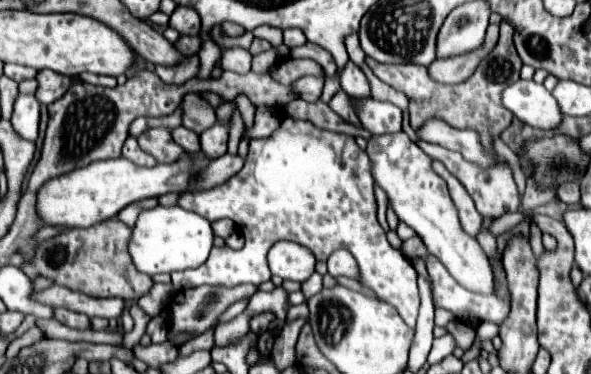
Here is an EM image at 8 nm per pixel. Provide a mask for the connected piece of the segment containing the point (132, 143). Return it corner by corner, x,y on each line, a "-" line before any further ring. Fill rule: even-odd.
130,136
126,140
124,150
122,150
122,156
128,158
128,160
132,160
138,166
154,166
156,164
156,160
150,154
146,154
146,152
142,152
142,148
138,148
138,140
134,136

